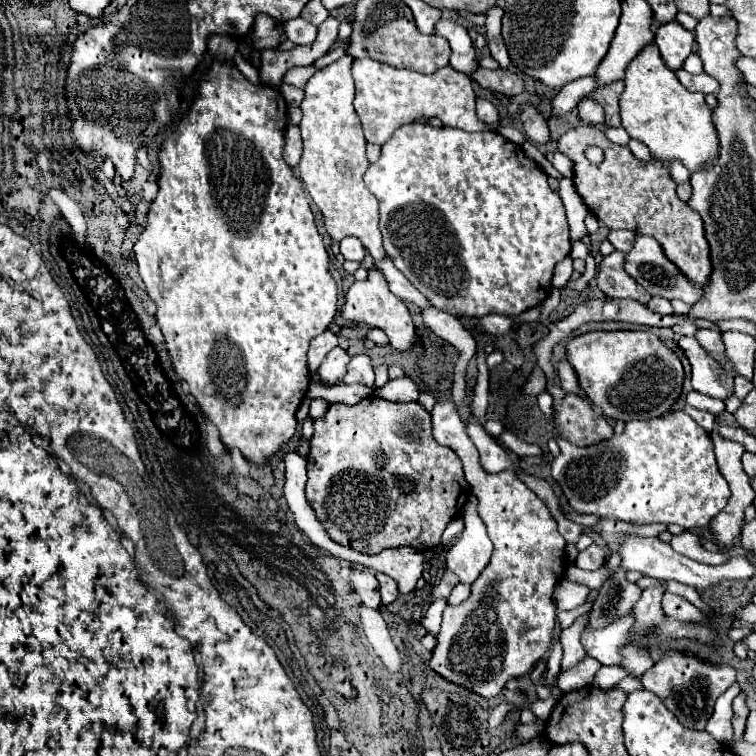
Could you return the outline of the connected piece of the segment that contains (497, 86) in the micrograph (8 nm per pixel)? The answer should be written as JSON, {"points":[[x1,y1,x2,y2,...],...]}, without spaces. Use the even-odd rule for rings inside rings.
{"points":[[478,67,472,77,474,77,482,87,488,87,488,89,494,91,494,93,504,93,506,97,524,93,524,81,522,81,522,77,516,75,516,73,512,73,512,71,508,71,508,69,490,71,490,69]]}

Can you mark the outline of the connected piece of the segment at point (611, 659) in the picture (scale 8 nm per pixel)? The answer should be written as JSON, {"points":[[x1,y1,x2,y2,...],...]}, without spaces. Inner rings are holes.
{"points":[[626,615,608,627,596,631,596,629,584,629,582,631,582,645,586,653,594,659,598,659,602,665,618,665,620,653,618,649,626,643,628,627,632,625,632,615]]}

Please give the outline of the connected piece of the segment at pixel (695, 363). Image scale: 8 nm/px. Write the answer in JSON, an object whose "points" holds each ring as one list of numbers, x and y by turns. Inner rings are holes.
{"points":[[681,337,678,347,686,351,692,365,692,387,698,393,726,401,734,395,734,377,724,373,722,363,716,363,694,337]]}

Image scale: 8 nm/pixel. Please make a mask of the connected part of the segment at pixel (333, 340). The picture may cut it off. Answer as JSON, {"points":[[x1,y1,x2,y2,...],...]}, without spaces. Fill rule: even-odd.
{"points":[[324,331,324,333,318,335,316,339,312,339,310,349,308,349,308,369,314,373,314,371,320,367,322,359,324,359,336,345,338,345,338,337,336,337,334,333,330,333,330,331]]}

